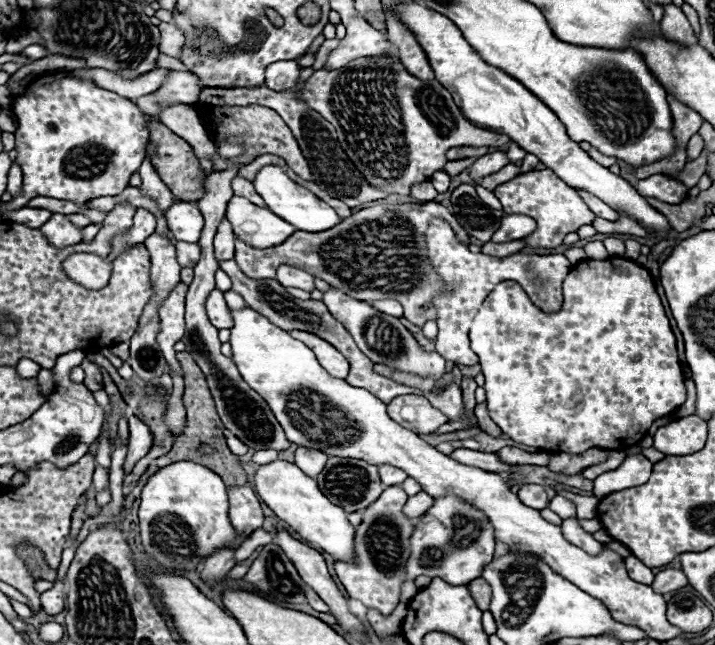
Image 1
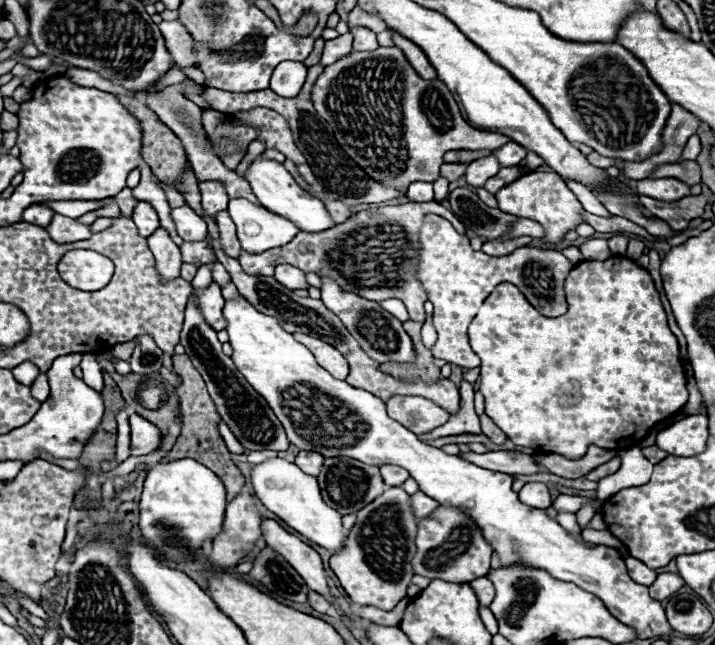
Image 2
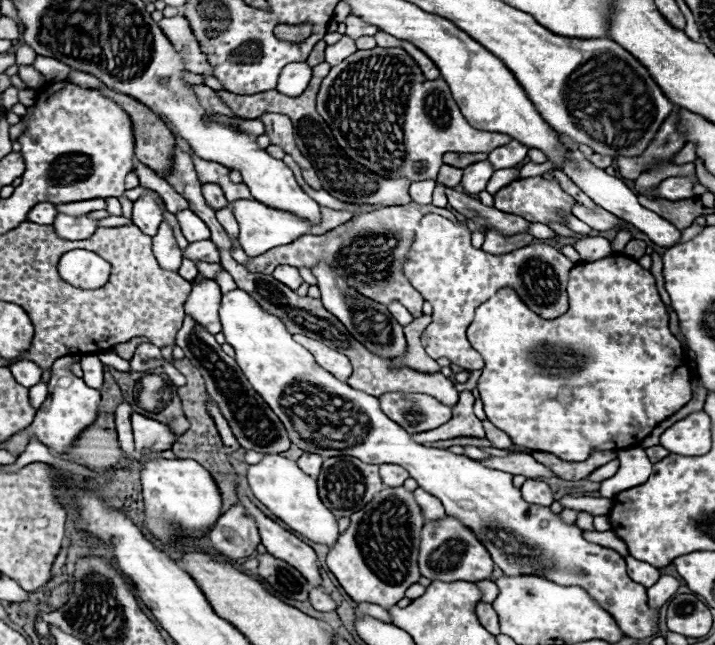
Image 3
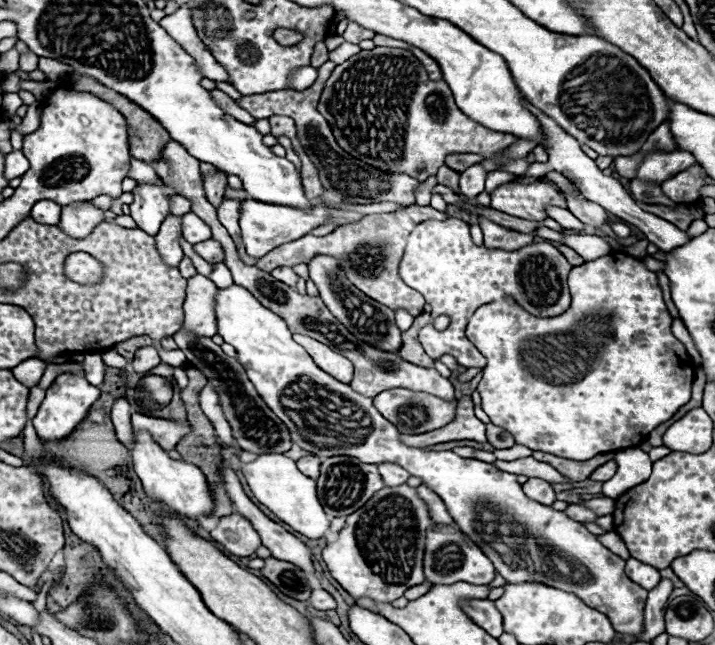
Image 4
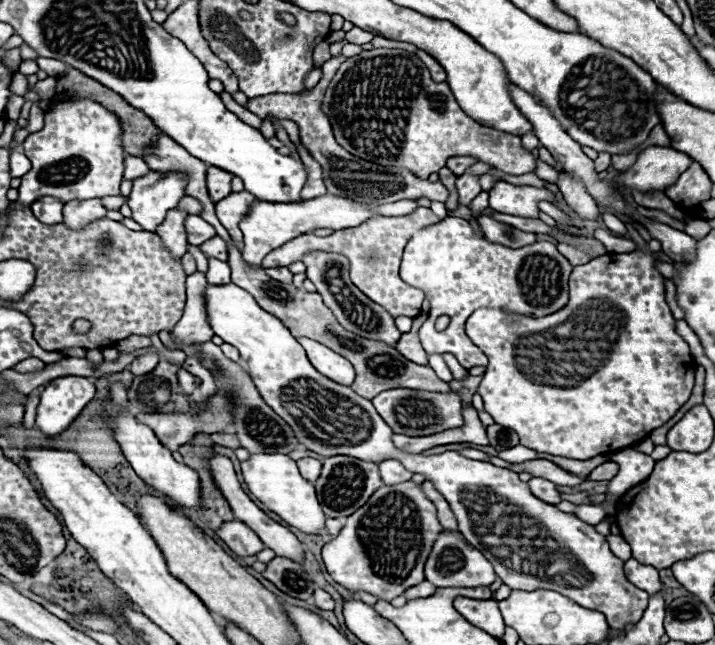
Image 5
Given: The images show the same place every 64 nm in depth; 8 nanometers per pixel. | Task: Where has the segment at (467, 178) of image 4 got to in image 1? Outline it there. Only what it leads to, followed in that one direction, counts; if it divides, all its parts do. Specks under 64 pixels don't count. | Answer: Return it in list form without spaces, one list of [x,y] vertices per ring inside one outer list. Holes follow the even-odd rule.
[[[490,152],[482,158],[478,158],[472,166],[470,166],[470,178],[474,182],[478,182],[480,178],[484,176],[490,176],[494,172],[498,172],[500,168],[504,168],[508,164],[508,158],[506,158],[506,152]]]

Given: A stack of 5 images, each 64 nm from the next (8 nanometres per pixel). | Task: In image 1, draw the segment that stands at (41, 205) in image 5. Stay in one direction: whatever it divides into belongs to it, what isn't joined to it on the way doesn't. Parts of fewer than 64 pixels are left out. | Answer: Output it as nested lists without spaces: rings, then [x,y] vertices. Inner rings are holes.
[[[22,208],[18,212],[10,212],[8,220],[16,222],[16,224],[26,224],[30,228],[40,228],[42,224],[46,224],[50,220],[50,212],[48,210],[40,210],[40,208]]]

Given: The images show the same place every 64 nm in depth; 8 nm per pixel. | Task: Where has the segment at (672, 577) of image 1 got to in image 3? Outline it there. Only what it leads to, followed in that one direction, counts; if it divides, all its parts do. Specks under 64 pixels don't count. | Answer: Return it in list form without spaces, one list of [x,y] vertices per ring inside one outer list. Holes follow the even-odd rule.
[[[662,576],[654,586],[648,588],[648,606],[652,610],[660,610],[676,590],[678,590],[678,580],[672,576]]]

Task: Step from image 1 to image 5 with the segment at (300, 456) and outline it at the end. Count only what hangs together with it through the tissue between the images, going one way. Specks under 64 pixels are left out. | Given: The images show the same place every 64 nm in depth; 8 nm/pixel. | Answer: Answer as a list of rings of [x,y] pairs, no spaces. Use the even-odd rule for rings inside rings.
[[[300,458],[298,460],[298,468],[300,468],[300,474],[308,480],[308,482],[316,482],[318,476],[320,476],[320,468],[322,468],[322,462],[320,460],[314,460],[314,458]]]

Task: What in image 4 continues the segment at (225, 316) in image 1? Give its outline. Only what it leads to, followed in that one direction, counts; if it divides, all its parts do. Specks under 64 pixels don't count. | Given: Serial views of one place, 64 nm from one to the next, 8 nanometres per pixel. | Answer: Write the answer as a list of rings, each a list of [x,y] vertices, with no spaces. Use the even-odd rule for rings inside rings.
[[[202,274],[188,278],[186,302],[184,302],[184,332],[196,336],[214,336],[216,334],[216,316],[214,316],[214,294],[216,286]]]

